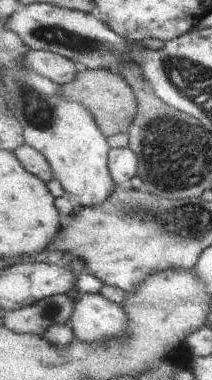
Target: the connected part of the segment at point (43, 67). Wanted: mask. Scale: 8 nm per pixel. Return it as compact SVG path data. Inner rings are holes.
M31 49L25 63L62 85L73 82L82 71L82 67L70 58L43 49Z

